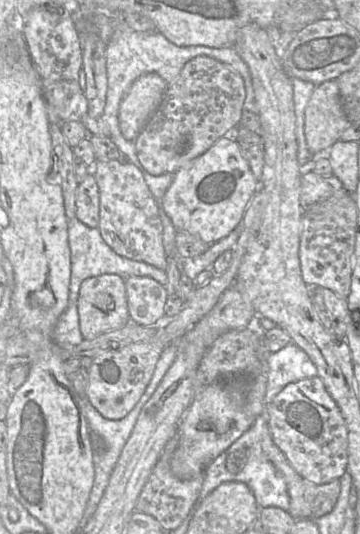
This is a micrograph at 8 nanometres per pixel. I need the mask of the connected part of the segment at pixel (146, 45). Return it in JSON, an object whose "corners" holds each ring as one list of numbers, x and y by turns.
{"corners":[[123,16,115,17,115,30,106,47,108,85,106,102,101,117,110,130,110,139,117,146,122,157,124,157,123,160,133,163,140,170,144,178,146,177,146,173,140,168,142,164,136,155,134,142,125,139,119,128,120,103,133,82,141,75,145,73,156,73,170,86,178,79,184,65,197,56,214,58,235,70,243,78,245,85,246,99,243,108,258,114,249,68,234,47,215,48,203,45,187,47,177,46,157,31,136,31,127,25]]}

